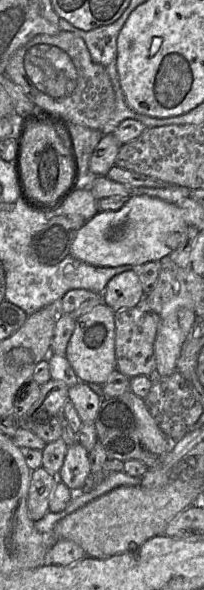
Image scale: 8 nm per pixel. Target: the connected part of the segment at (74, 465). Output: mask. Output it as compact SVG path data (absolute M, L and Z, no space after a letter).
M79 442L67 448L64 463L57 477L73 492L82 490L91 472L88 455L89 452Z

